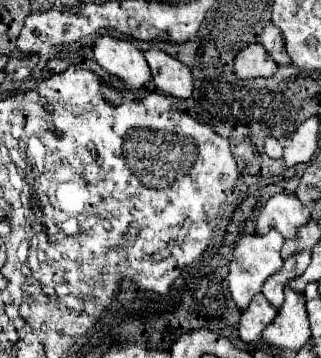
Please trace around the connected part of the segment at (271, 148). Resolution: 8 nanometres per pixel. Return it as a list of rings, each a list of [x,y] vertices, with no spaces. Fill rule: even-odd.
[[[273,136],[265,138],[265,154],[267,154],[269,158],[281,158],[281,154],[283,154],[281,142],[279,142],[277,138],[273,138]]]

